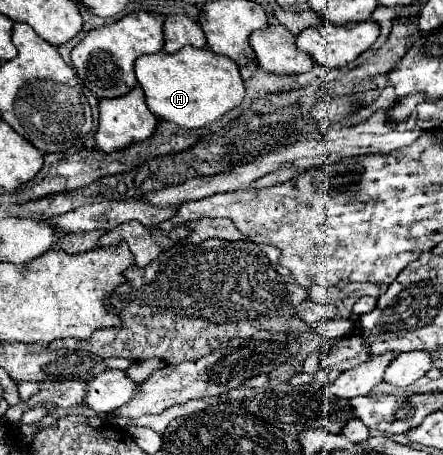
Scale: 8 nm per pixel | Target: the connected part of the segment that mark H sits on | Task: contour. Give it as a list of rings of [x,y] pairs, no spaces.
[[[183,47],[171,55],[163,51],[141,55],[135,61],[135,73],[145,91],[149,111],[157,119],[171,121],[183,129],[197,129],[213,123],[233,107],[241,105],[245,95],[245,85],[237,63],[209,49]]]

